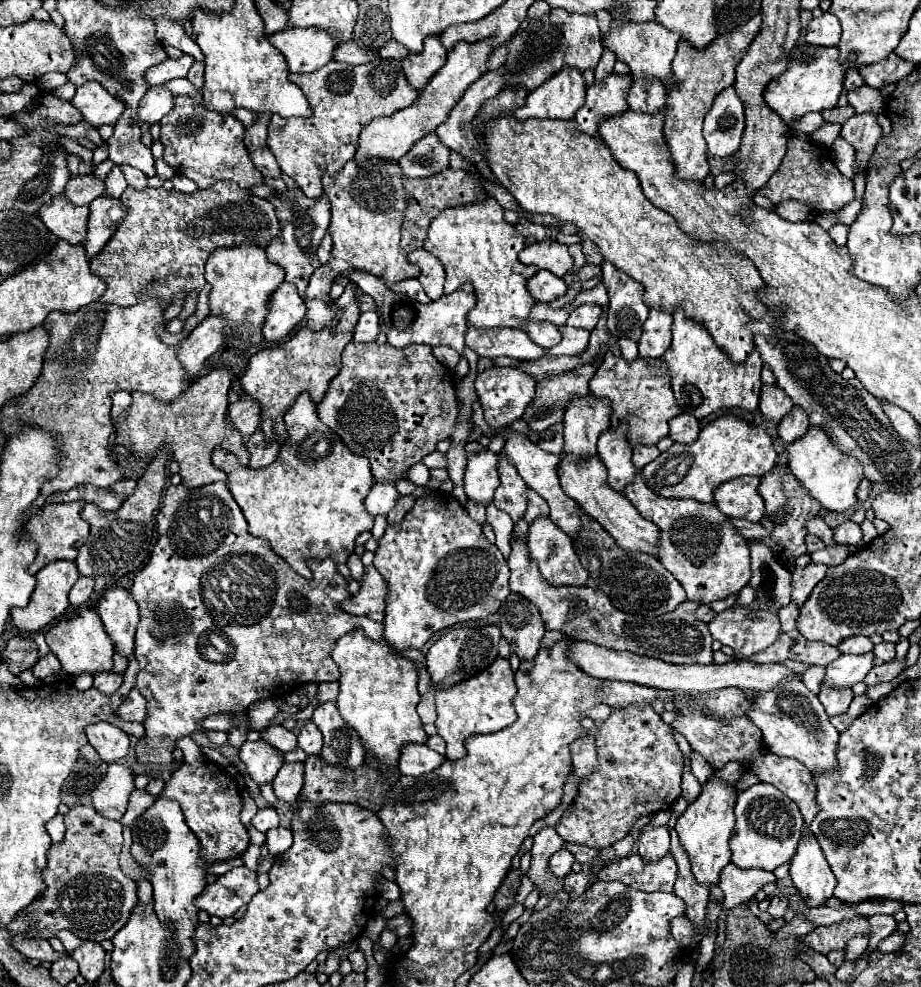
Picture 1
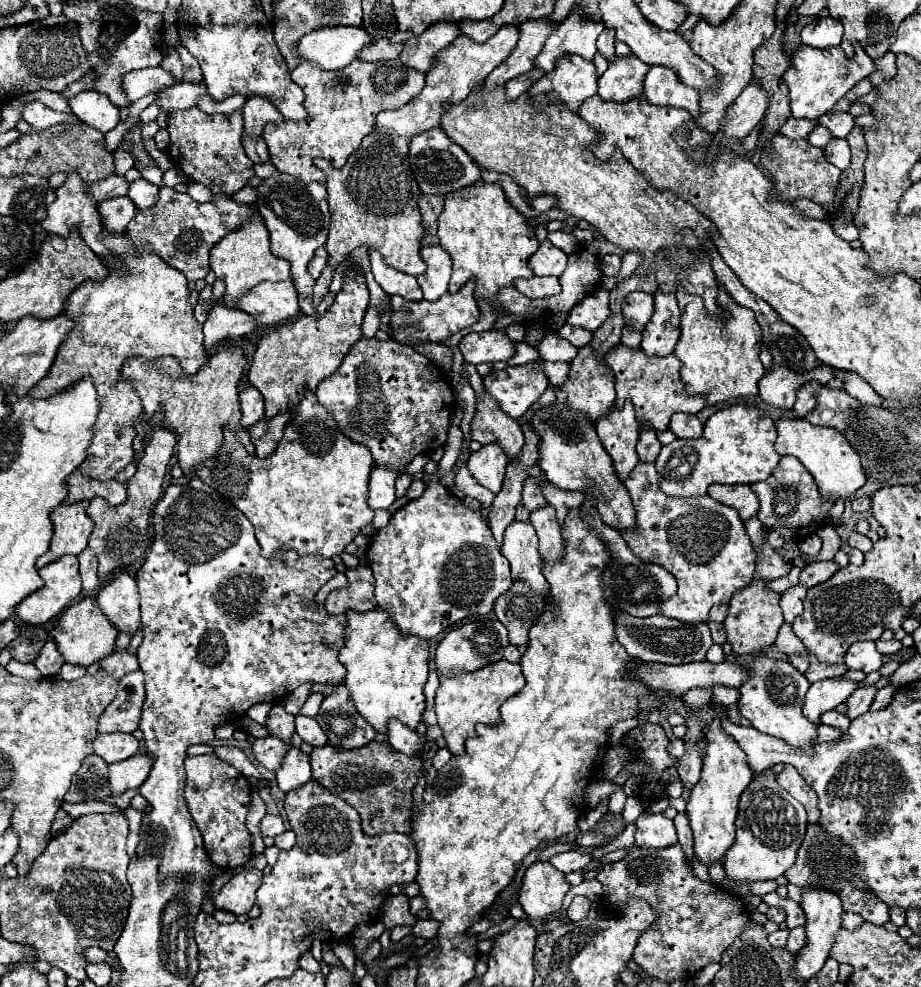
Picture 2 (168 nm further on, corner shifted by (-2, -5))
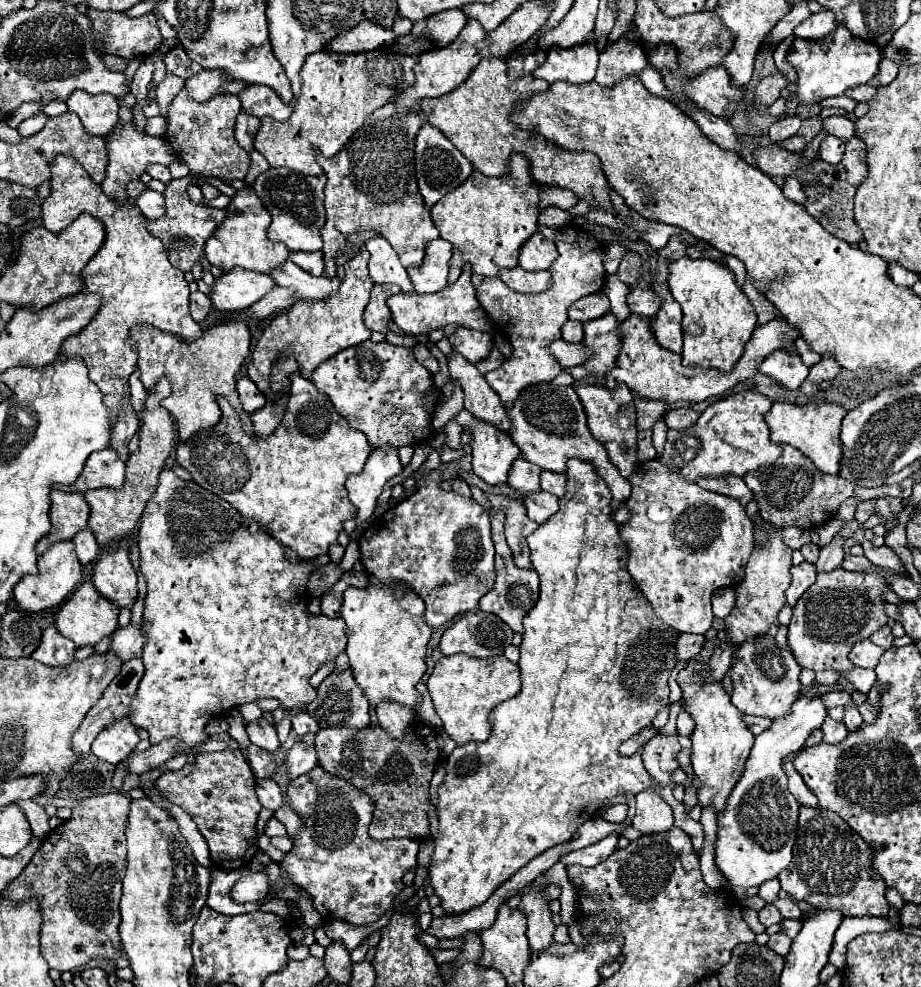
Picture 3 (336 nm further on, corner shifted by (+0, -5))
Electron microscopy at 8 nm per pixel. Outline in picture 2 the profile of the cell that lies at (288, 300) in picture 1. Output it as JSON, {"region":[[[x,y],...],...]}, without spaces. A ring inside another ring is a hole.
{"region":[[[292,279],[258,283],[240,297],[238,307],[250,313],[260,325],[278,325],[284,321],[292,321],[300,315],[298,295]]]}

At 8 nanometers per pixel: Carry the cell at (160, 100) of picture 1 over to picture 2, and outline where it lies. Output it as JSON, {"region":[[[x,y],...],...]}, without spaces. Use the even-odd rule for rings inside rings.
{"region":[[[202,81],[200,83],[178,83],[178,85],[172,85],[172,87],[164,89],[162,93],[158,93],[156,101],[166,113],[172,113],[178,109],[196,107],[196,103],[204,95],[208,95],[208,91]]]}

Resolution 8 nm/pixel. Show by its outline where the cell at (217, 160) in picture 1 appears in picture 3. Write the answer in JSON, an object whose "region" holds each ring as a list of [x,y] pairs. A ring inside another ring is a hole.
{"region":[[[182,89],[174,97],[168,107],[166,139],[174,147],[178,159],[182,159],[190,167],[190,173],[218,177],[222,181],[246,177],[250,167],[250,155],[234,139],[234,125],[240,111],[242,104],[237,95],[220,94],[206,103],[196,103],[188,97],[188,91]]]}

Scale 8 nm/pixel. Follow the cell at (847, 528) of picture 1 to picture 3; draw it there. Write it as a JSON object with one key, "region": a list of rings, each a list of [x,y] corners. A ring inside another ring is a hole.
{"region":[[[864,541],[862,549],[864,549],[864,555],[868,557],[868,561],[878,565],[878,567],[886,567],[886,569],[892,569],[892,571],[902,571],[904,569],[898,555],[886,545],[884,547],[874,547],[870,541]]]}

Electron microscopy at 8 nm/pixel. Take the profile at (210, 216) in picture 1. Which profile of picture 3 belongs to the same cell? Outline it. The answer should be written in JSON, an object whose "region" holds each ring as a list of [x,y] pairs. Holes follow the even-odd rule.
{"region":[[[190,177],[184,179],[172,179],[166,185],[164,197],[166,197],[166,215],[154,221],[146,221],[146,227],[150,231],[150,235],[158,237],[170,257],[170,263],[180,269],[180,271],[192,271],[192,267],[196,263],[200,263],[202,255],[204,255],[204,243],[210,235],[214,235],[214,231],[222,225],[224,215],[228,215],[224,209],[214,209],[202,203],[194,203],[188,199],[186,195],[186,187],[190,184]]]}

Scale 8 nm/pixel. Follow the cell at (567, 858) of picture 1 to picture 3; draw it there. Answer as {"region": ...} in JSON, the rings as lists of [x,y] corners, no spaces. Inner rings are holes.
{"region":[[[608,835],[606,839],[600,839],[598,843],[578,849],[578,851],[570,851],[568,855],[562,855],[564,865],[582,865],[582,867],[594,867],[600,861],[604,861],[606,857],[610,857],[616,849],[618,843],[618,835]]]}

